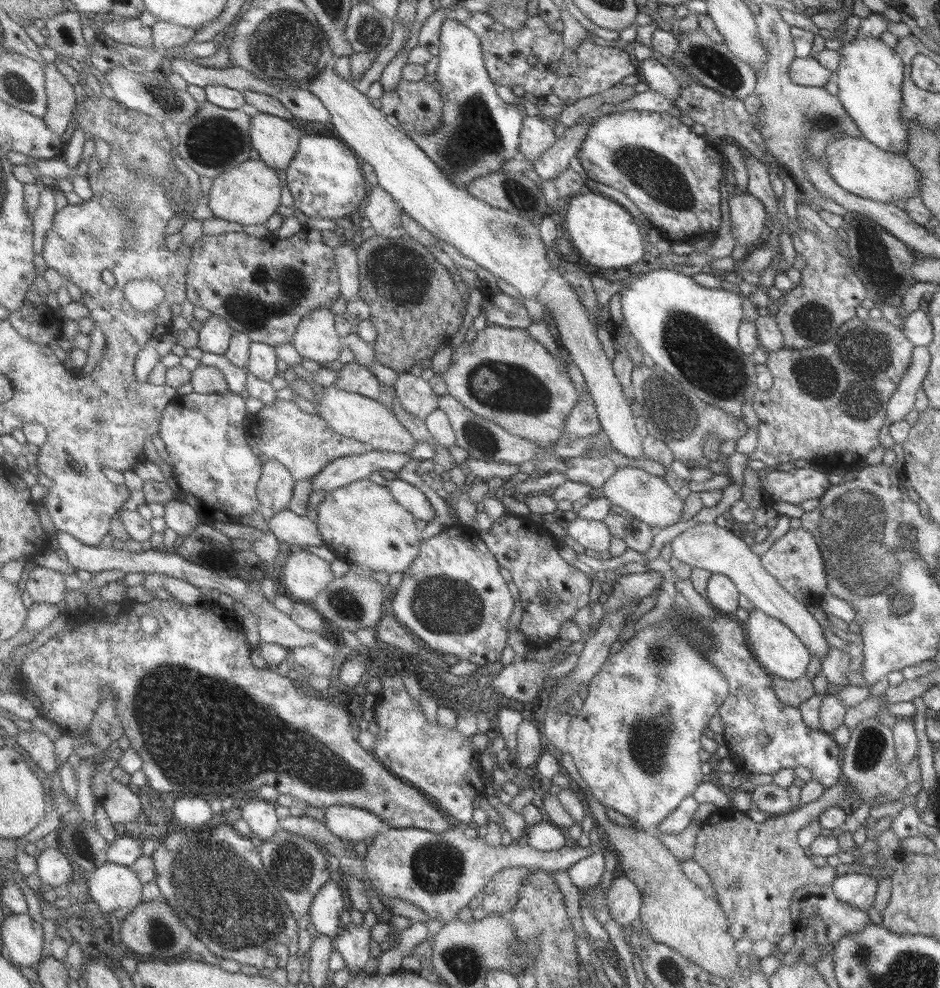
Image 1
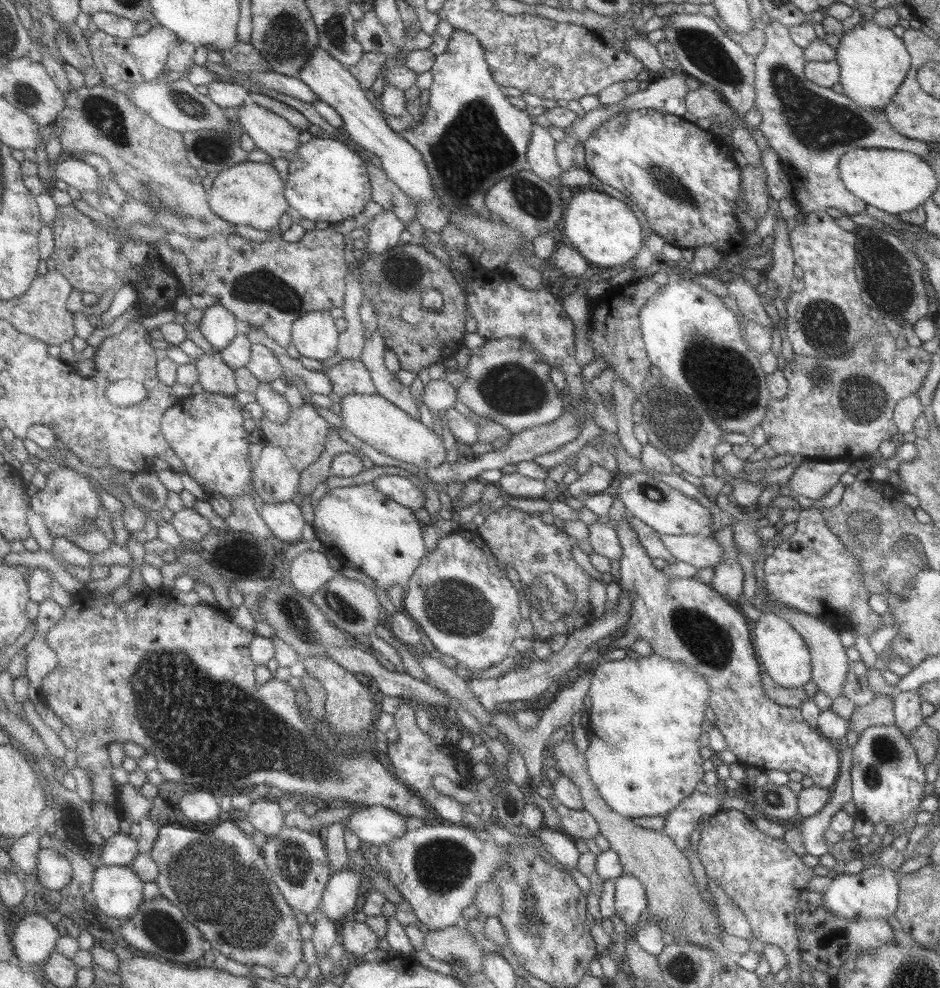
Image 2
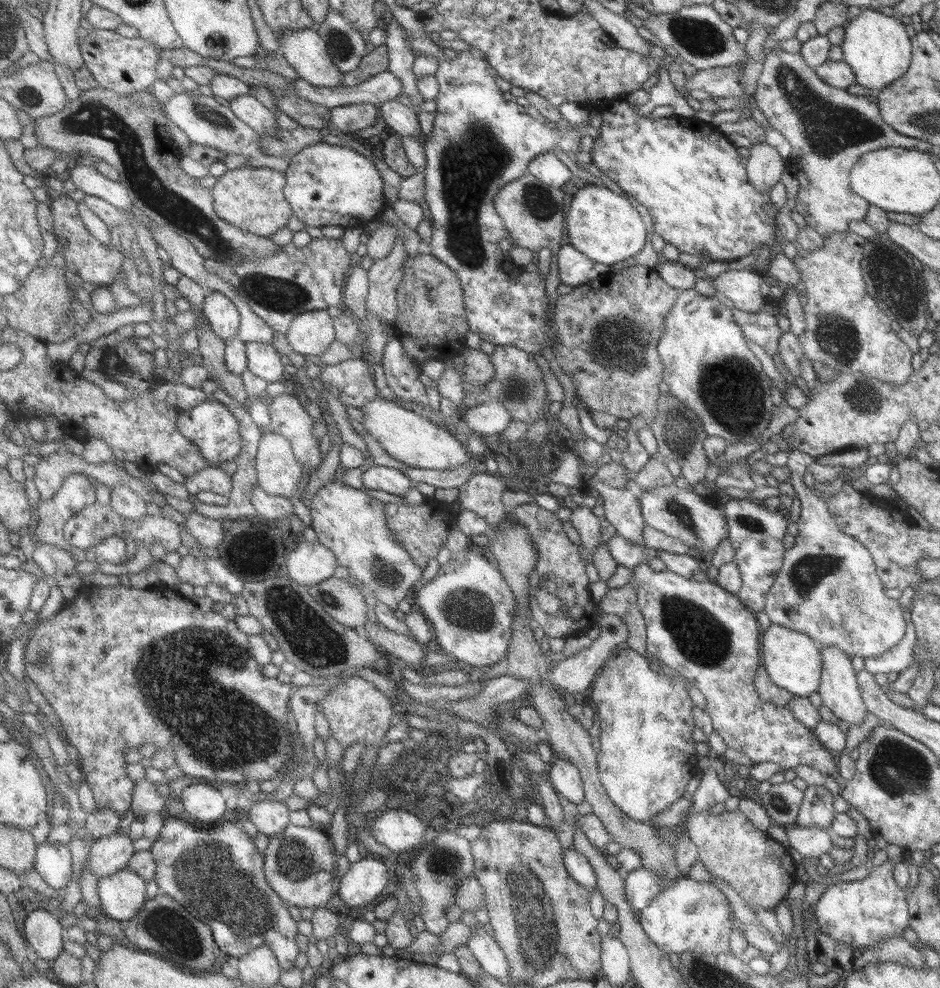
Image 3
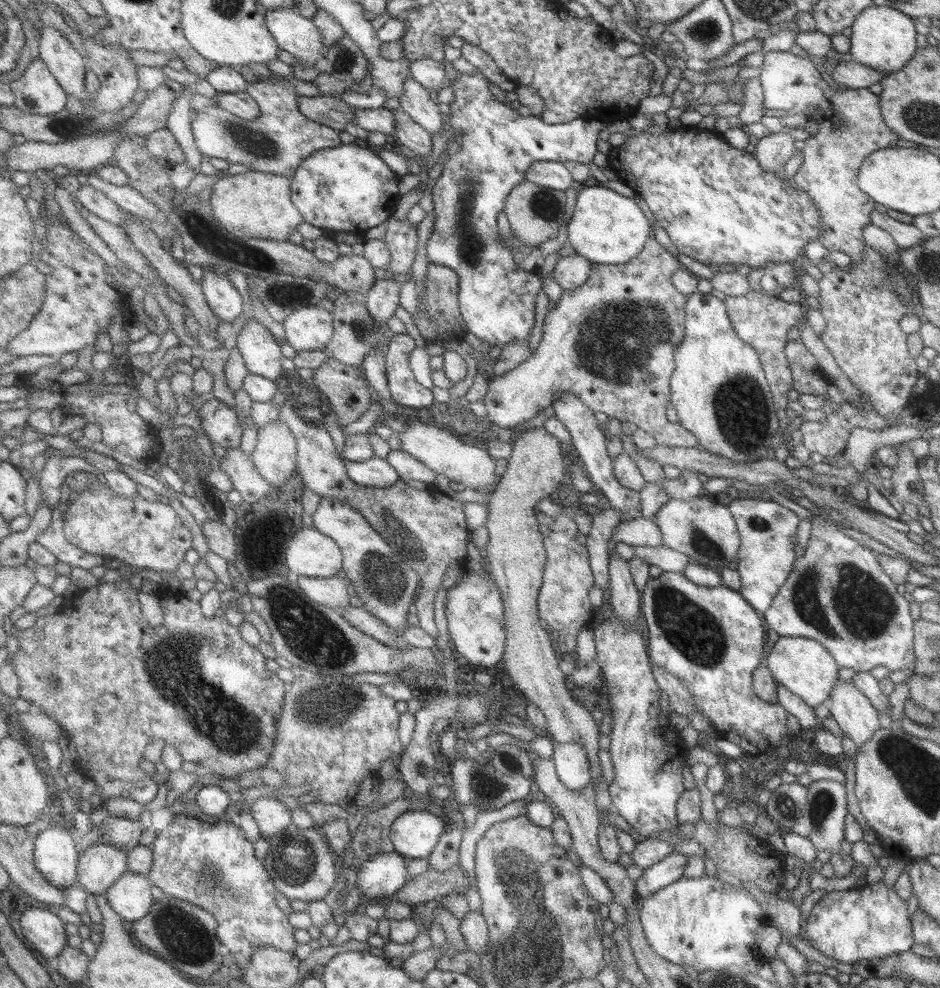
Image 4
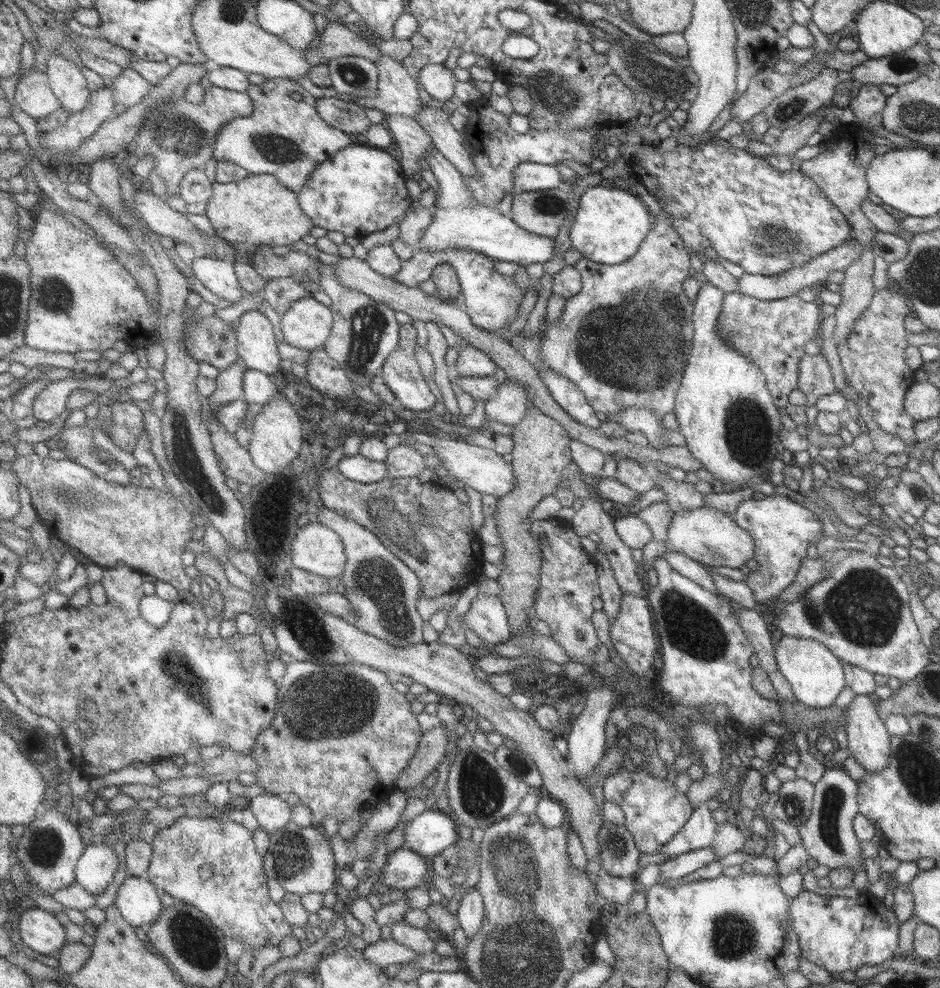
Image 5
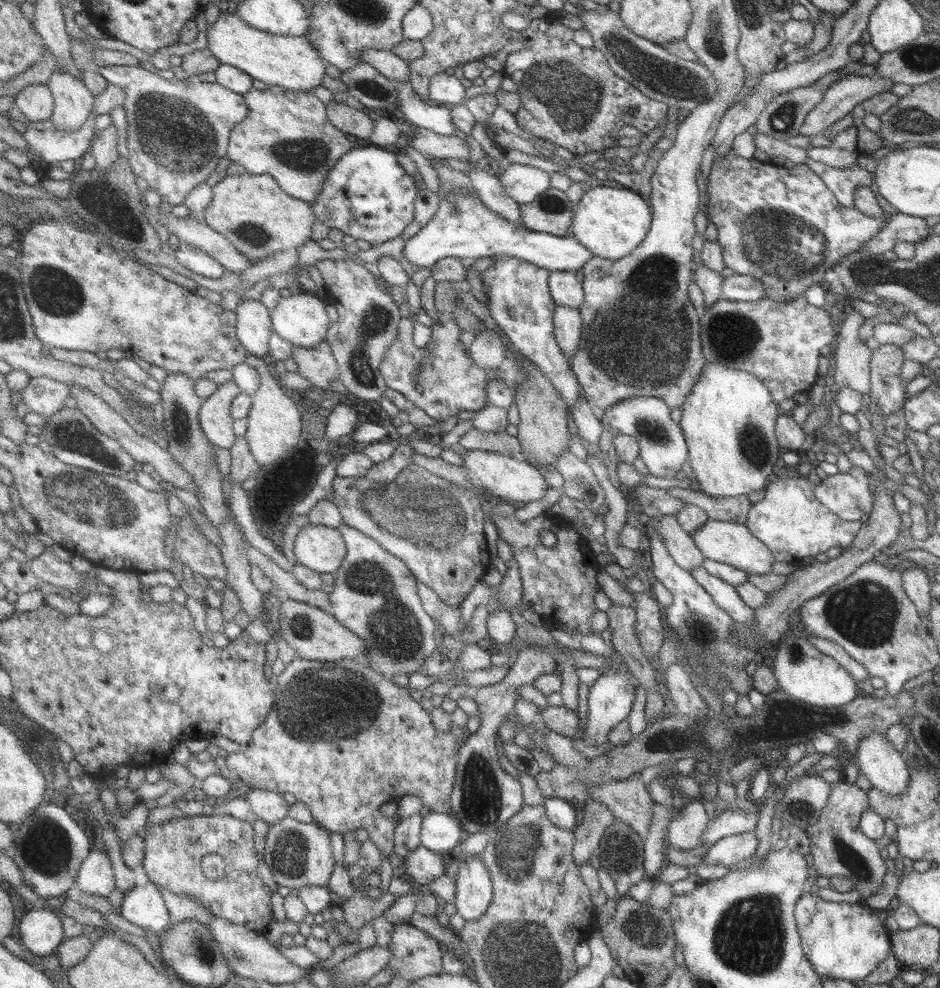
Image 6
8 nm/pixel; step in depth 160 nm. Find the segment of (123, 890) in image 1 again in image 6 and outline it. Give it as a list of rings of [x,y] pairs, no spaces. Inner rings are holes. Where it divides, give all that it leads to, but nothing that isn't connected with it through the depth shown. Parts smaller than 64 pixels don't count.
[[[150,882],[126,893],[121,917],[144,931],[161,936],[172,924],[172,916],[165,902],[163,890]]]

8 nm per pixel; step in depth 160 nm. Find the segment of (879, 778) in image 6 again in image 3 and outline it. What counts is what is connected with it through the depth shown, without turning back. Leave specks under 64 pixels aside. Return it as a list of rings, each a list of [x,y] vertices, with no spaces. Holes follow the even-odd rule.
[[[818,646],[821,656],[821,673],[816,693],[836,719],[847,723],[847,726],[859,725],[865,719],[856,673],[851,660],[845,657],[837,647]]]

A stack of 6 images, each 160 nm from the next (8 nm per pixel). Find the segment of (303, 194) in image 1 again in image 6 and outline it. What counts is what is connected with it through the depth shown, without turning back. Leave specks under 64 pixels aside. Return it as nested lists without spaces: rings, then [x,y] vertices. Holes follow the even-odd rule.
[[[369,147],[354,149],[341,158],[332,172],[329,172],[328,180],[323,185],[321,197],[311,205],[317,218],[317,222],[325,224],[328,228],[335,228],[355,240],[362,240],[379,246],[389,242],[405,232],[405,228],[415,220],[415,203],[419,188],[415,184],[416,178],[411,178],[405,168],[399,164],[397,156],[393,152],[382,150],[381,147]]]

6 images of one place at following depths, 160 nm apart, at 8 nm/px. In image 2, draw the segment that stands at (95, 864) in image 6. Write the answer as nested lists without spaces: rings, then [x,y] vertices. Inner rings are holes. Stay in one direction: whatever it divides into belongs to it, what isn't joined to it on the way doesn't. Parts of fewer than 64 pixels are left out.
[[[119,832],[105,841],[101,860],[102,864],[107,866],[131,867],[140,853],[138,841]]]

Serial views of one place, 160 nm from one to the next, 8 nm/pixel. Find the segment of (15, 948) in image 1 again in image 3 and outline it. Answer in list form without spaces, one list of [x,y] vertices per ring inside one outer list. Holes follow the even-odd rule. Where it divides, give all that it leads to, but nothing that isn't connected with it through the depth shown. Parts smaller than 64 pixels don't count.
[[[32,912],[25,921],[24,938],[39,958],[52,963],[64,951],[65,930],[52,912]]]

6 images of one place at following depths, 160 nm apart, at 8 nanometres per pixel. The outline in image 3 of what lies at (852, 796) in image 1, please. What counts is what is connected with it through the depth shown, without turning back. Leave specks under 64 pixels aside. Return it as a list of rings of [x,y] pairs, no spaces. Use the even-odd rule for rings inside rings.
[[[738,808],[720,814],[712,814],[709,810],[694,812],[684,820],[684,826],[686,837],[696,848],[699,862],[708,873],[727,882],[752,911],[765,908],[774,912],[775,906],[786,898],[787,889],[798,881],[795,874],[796,857],[792,852],[771,839],[764,831],[756,829]]]

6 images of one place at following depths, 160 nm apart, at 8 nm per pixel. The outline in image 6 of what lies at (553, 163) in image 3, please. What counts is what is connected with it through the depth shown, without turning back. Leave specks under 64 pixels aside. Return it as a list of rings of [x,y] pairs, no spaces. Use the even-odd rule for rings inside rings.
[[[510,164],[498,176],[503,193],[518,206],[531,203],[551,187],[551,174],[523,164]]]

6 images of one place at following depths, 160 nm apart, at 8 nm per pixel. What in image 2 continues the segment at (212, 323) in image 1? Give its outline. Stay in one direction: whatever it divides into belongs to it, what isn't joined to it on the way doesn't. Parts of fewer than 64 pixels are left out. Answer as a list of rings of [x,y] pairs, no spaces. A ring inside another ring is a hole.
[[[217,304],[204,310],[205,316],[199,324],[209,344],[222,351],[227,348],[242,329],[237,317],[233,316],[225,306]]]

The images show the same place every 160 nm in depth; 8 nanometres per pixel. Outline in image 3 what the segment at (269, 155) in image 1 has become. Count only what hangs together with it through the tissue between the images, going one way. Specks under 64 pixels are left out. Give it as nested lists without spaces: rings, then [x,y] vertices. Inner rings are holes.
[[[240,96],[227,103],[239,119],[254,128],[261,136],[268,137],[276,133],[276,114],[271,108],[261,104],[255,96]]]

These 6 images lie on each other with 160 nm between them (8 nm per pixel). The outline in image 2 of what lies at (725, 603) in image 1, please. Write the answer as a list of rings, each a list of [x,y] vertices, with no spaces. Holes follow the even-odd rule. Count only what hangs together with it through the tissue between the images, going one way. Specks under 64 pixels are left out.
[[[729,526],[720,527],[712,537],[722,550],[722,559],[714,566],[710,587],[727,602],[736,605],[736,598],[741,594],[743,572],[737,561],[738,550],[734,546]]]

